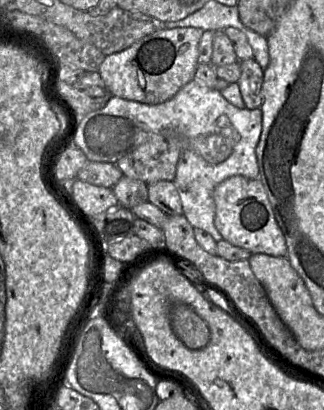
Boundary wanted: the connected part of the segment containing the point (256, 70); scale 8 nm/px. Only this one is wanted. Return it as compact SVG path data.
M254 59L238 61L241 69L237 84L247 109L260 108L263 102L262 83L264 70Z

